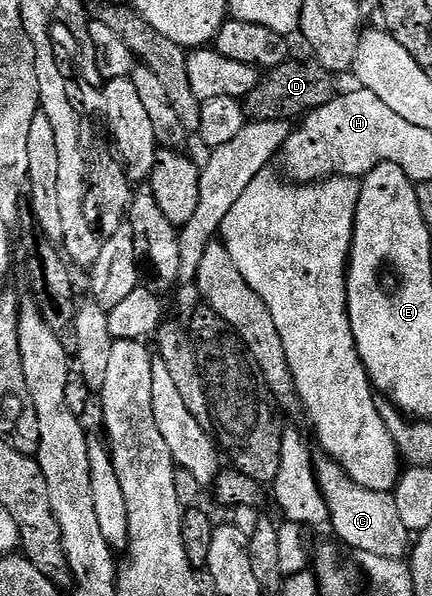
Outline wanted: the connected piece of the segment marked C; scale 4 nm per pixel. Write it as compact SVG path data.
M326 456L320 459L314 463L313 469L323 502L327 506L330 529L333 528L338 538L355 549L356 553L406 559L413 546L413 534L401 520L394 493L361 488L339 462Z

